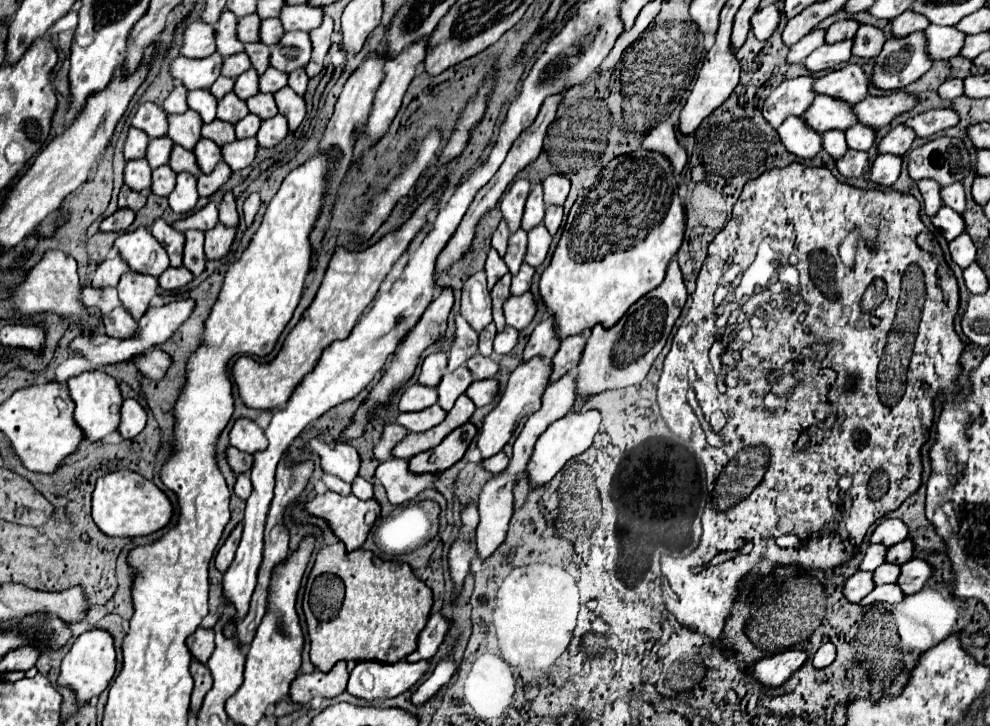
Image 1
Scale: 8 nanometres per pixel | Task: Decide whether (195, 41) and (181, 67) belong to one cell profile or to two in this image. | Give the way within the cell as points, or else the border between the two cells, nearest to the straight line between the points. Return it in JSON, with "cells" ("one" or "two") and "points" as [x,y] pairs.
{"cells":"two","points":[[180,55],[186,56],[186,58],[189,59],[200,59],[207,58],[208,56],[211,56],[212,54],[214,54],[214,52],[217,51]]}

